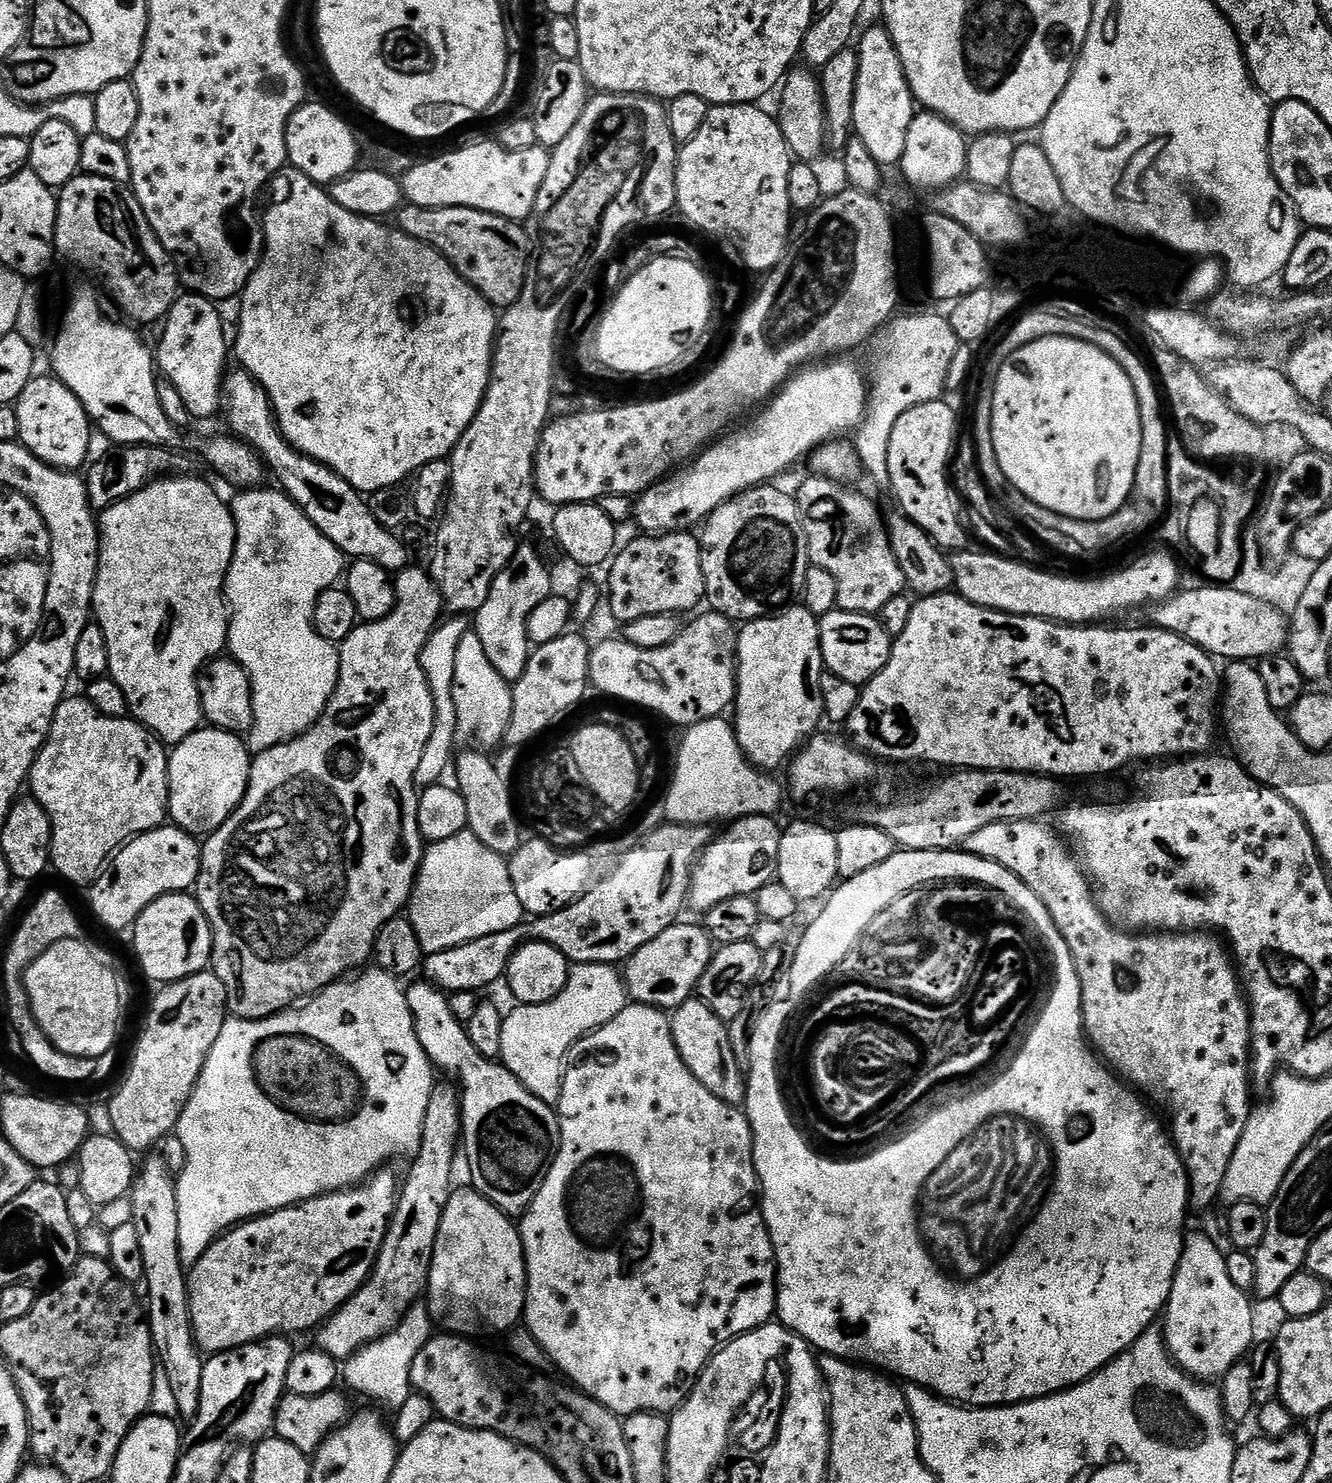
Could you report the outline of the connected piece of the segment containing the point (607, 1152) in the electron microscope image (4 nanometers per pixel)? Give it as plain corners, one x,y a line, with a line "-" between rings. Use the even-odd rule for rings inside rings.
635,1002
629,1003
616,1015
613,1020
606,1022
597,1028
596,1031
588,1033
587,1036
576,1043
568,1051
568,1058
564,1066
564,1081
560,1091
560,1103
558,1105
558,1119
560,1122
560,1138
558,1141
558,1151
552,1157
552,1165
546,1174
546,1182
542,1182
542,1190
534,1198
534,1202
523,1213
519,1221
520,1237
524,1243
524,1261
526,1262
526,1274
528,1275
528,1285
526,1286
526,1302
524,1303
523,1327
538,1338
542,1350
552,1359
552,1368
560,1371
561,1377
569,1376
571,1383
585,1396
594,1398
602,1406
615,1412
617,1416
623,1418
633,1416
639,1412
663,1412
671,1414
683,1404
684,1399
692,1392
692,1387
696,1385
696,1377
704,1371
708,1361
720,1351
724,1345
730,1343
736,1337
746,1334
755,1328
761,1328
764,1324
773,1319
776,1310
776,1250
772,1247
772,1239
768,1233
768,1228
764,1225
763,1211
758,1207
758,1193
760,1190
760,1178
756,1175
756,1167
752,1159
752,1127
747,1115
737,1105
722,1102
722,1098
714,1098
694,1074
682,1062
682,1054
678,1054
678,1046
674,1042
672,1033
672,1021
667,1011
651,1008
645,1004

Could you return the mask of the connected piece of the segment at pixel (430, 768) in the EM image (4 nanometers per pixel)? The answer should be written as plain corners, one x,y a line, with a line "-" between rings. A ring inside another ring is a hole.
456,614
443,622
437,623
436,629
428,636
426,646
422,646
420,662
425,671
426,682
429,683
430,694
434,700
434,724
429,742
419,759
418,770
414,770
414,782
417,789
423,790
432,784
441,783
445,779
444,771
454,764
454,753
457,751
458,737
456,732
456,712
454,706
454,661
457,657
458,645
462,636
470,630
470,620
467,615

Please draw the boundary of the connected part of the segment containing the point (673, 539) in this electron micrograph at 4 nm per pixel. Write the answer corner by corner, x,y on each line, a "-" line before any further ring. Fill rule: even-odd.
691,531
665,532
663,534
640,534
637,540
621,547
615,553
608,572
608,604
612,607
612,616
620,620
621,625
646,618
654,614
685,614
696,608
705,599
700,541

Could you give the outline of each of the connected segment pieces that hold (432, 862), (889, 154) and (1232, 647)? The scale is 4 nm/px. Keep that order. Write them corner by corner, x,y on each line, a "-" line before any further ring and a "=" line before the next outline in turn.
471,830
427,845
410,901
410,919
425,953
516,928
525,916
514,894
514,882
510,882
507,859
490,850
=
877,26
864,37
861,35
856,48
858,58
858,86
854,94
854,136
861,140
866,150
881,166
899,165
906,150
907,131
912,119
917,116
918,105
912,99
912,91
898,58
898,50
890,38
887,28
=
1231,586
1204,587
1208,588
1180,590
1163,602
1153,603
1147,609
1152,619
1149,621
1157,628
1164,628
1194,642
1213,657
1221,661
1224,659
1224,662
1256,662
1262,656
1275,656
1285,651
1290,627
1287,615
1266,601
1240,594

